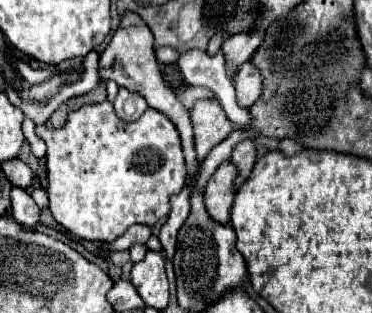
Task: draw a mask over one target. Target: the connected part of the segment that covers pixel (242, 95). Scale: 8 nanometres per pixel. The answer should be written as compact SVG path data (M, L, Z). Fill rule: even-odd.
M246 61L238 69L234 87L236 87L240 107L252 107L252 103L256 103L256 99L262 95L262 75L252 65L252 61Z

